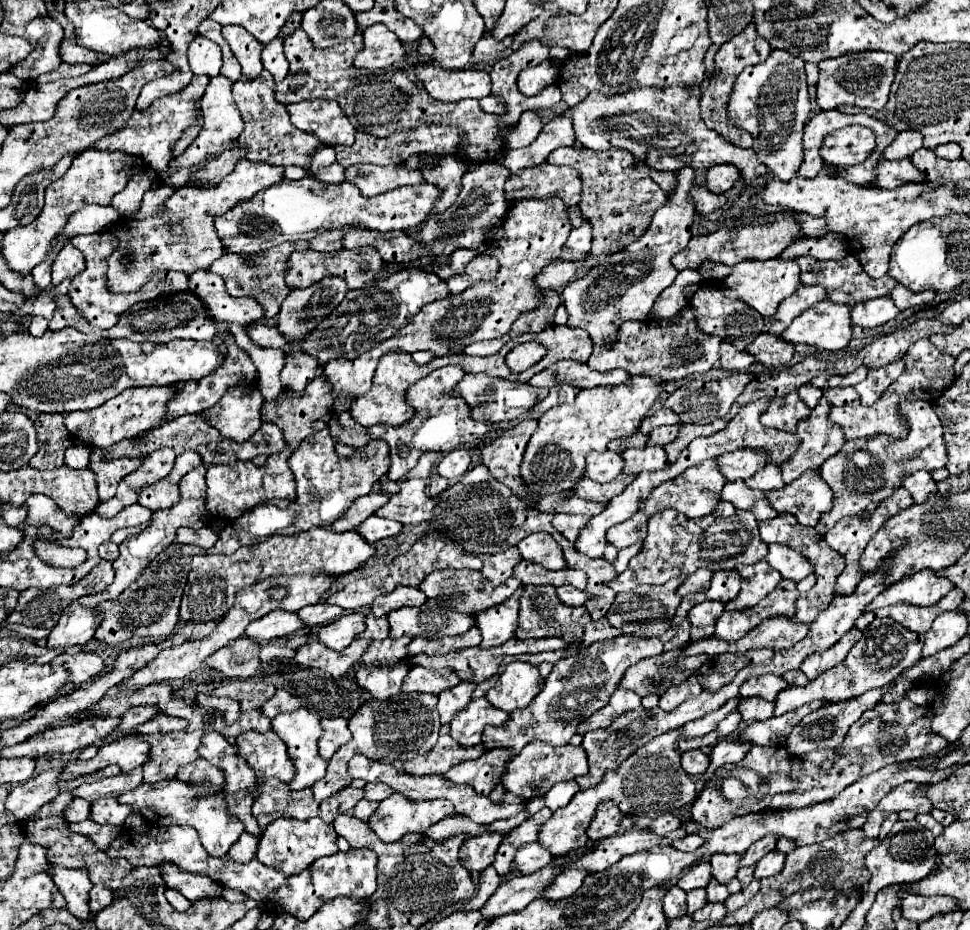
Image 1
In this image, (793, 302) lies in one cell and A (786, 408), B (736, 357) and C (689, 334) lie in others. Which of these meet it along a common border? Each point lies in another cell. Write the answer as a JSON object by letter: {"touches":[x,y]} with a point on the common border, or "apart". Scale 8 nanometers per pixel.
{"A":"apart","B":"apart","C":"apart"}

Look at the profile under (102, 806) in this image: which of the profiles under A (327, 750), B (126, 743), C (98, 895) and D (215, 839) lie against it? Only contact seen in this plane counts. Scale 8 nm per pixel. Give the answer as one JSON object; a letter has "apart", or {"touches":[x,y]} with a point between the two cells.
{"A":"apart","B":"apart","C":"apart","D":{"touches":[124,804]}}

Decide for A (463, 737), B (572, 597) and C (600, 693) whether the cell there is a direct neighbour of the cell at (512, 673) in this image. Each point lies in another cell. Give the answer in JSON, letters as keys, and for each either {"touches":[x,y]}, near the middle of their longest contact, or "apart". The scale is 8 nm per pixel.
{"A":{"touches":[495,706]},"B":"apart","C":{"touches":[533,699]}}

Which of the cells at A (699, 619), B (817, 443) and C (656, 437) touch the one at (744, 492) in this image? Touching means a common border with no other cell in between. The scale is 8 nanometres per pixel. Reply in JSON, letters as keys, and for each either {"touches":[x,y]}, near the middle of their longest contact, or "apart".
{"A":"apart","B":"apart","C":"apart"}

